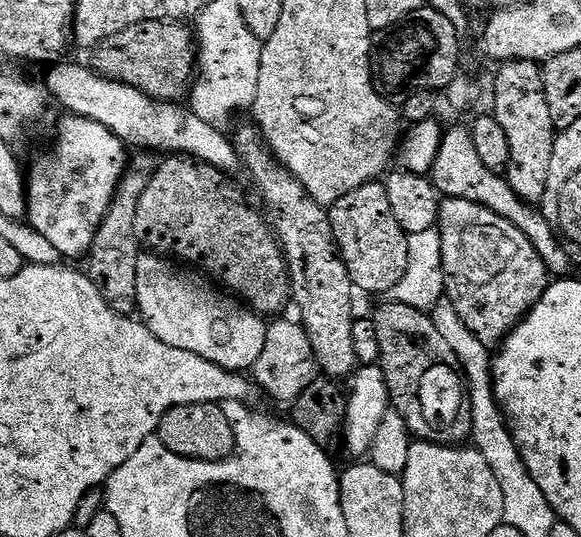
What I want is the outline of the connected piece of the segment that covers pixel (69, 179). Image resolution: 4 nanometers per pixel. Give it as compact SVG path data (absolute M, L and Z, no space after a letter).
M72 115L62 116L57 125L57 142L53 145L53 153L41 158L27 169L27 224L55 251L61 253L62 258L84 258L90 252L97 238L97 232L105 223L113 201L125 180L127 166L125 166L126 142L120 141L107 127L95 123L86 117Z

